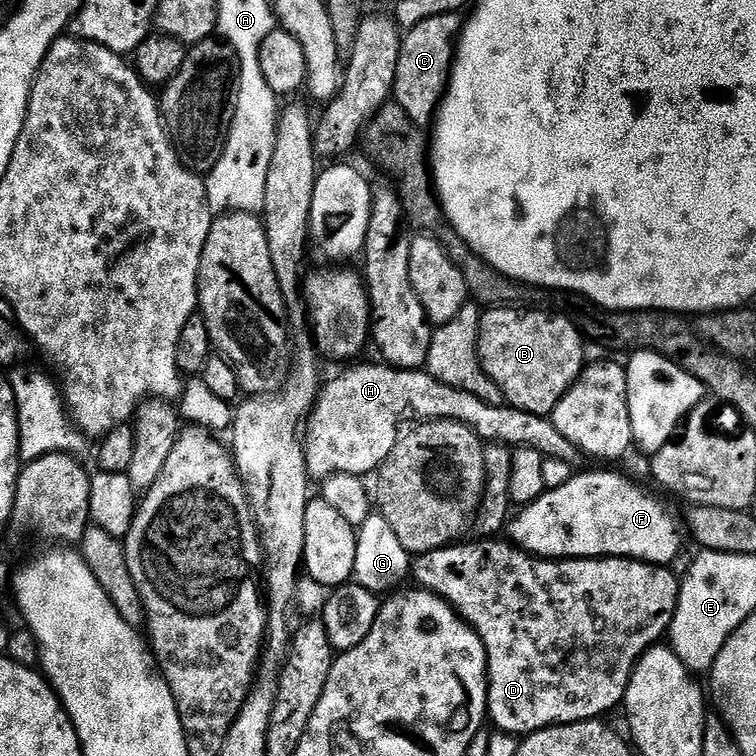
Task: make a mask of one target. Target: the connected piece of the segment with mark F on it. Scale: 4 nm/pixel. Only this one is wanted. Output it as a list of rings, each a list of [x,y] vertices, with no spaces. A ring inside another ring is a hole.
[[[584,472],[557,488],[549,487],[544,495],[521,512],[524,513],[512,524],[511,543],[546,560],[622,556],[629,560],[643,560],[646,564],[672,566],[684,548],[686,528],[681,517],[679,520],[654,493],[639,488],[634,481],[616,472]]]

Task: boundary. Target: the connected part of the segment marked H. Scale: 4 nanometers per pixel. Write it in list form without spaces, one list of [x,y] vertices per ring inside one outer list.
[[[383,362],[359,364],[323,385],[306,428],[307,433],[336,450],[339,471],[361,478],[367,477],[367,472],[375,473],[390,450],[394,450],[402,432],[400,427],[411,420],[457,420],[470,426],[489,445],[509,444],[512,450],[533,448],[549,461],[561,460],[564,464],[576,464],[582,459],[580,448],[570,438],[562,438],[548,416],[530,414],[503,403],[490,406],[466,390],[438,382],[426,370],[393,368]]]

